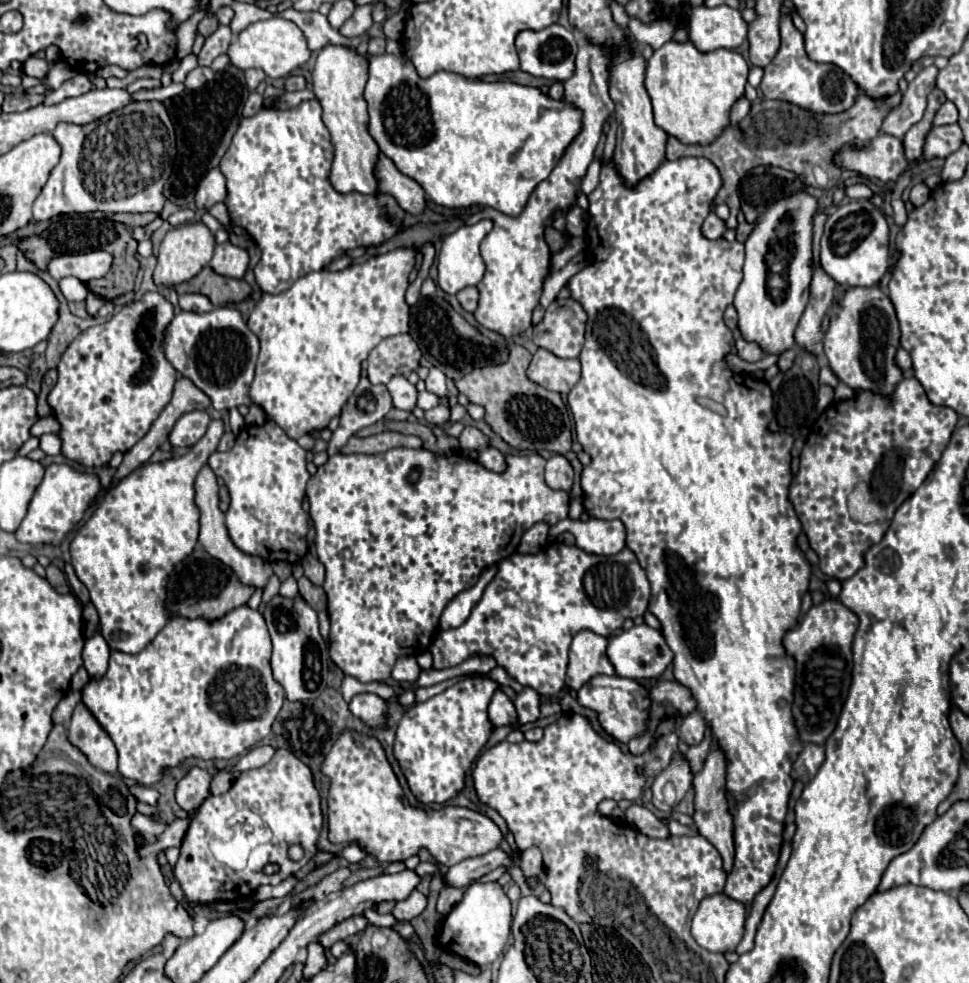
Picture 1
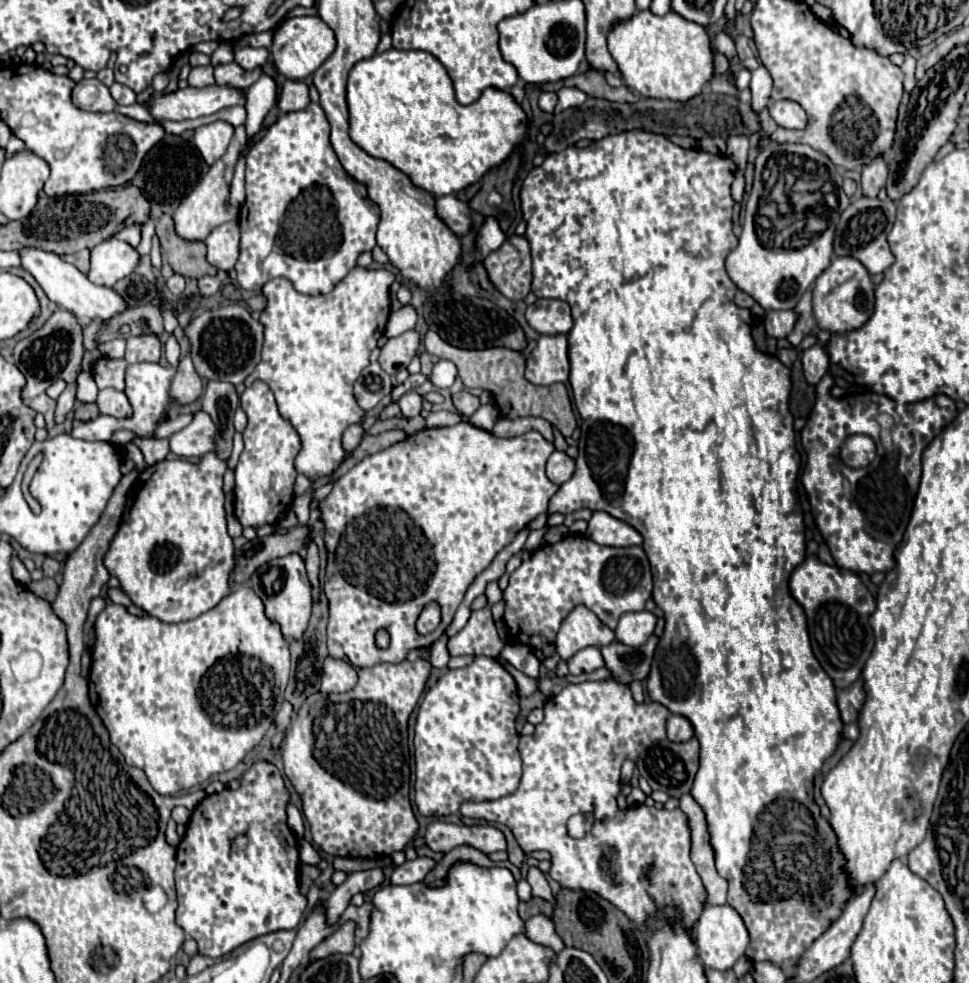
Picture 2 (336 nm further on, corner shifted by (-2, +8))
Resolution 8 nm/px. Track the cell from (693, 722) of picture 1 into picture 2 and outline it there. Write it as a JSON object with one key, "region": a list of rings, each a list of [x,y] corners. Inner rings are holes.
{"region":[[[670,714],[666,720],[666,736],[672,742],[686,742],[694,736],[694,728],[684,716]]]}

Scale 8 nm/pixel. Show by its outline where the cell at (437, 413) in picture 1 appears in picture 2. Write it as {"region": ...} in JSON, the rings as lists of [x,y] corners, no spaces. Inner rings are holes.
{"region":[[[462,390],[462,392],[454,394],[452,400],[454,400],[456,410],[458,410],[460,414],[464,414],[464,416],[472,416],[472,414],[480,408],[480,398],[474,396],[474,394],[470,394],[468,390]]]}

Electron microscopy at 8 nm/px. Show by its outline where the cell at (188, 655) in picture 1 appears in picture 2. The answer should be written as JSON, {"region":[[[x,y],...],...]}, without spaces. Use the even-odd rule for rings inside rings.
{"region":[[[250,586],[236,588],[230,596],[226,596],[216,608],[210,612],[204,612],[202,616],[186,622],[176,622],[168,624],[162,622],[154,616],[140,618],[130,614],[124,606],[108,602],[106,608],[98,614],[94,622],[94,632],[96,632],[96,642],[94,642],[94,652],[92,652],[92,672],[90,672],[90,692],[96,694],[96,710],[100,718],[104,720],[104,726],[110,732],[110,740],[118,750],[124,754],[126,762],[130,766],[136,766],[146,772],[152,788],[160,794],[176,794],[180,790],[188,790],[196,784],[206,782],[210,776],[232,770],[236,764],[242,762],[242,758],[262,740],[262,736],[268,732],[268,728],[274,722],[274,716],[278,714],[282,702],[284,702],[284,690],[288,684],[288,670],[290,670],[290,652],[288,652],[288,642],[282,638],[282,632],[278,630],[276,622],[270,622],[264,614],[264,602],[254,594]]]}

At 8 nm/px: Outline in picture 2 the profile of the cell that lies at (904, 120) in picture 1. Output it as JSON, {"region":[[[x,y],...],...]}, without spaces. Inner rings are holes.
{"region":[[[878,156],[876,160],[872,160],[872,164],[866,164],[862,168],[862,194],[868,198],[876,198],[878,190],[886,184],[888,178],[888,168],[884,162],[884,156]]]}

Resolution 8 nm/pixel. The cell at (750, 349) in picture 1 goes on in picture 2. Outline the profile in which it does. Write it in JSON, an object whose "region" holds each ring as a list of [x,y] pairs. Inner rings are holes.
{"region":[[[768,310],[766,312],[766,332],[768,336],[774,336],[774,338],[786,338],[794,324],[798,320],[798,314],[794,310]]]}

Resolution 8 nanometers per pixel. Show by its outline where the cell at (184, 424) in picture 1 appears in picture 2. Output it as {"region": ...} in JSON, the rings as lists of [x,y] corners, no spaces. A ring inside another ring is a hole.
{"region":[[[196,412],[192,424],[170,436],[170,450],[182,458],[202,458],[214,450],[214,422],[206,412]]]}

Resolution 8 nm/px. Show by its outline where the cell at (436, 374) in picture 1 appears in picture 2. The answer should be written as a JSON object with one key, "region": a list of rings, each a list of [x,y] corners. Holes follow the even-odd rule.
{"region":[[[440,360],[434,364],[432,368],[432,374],[430,374],[430,382],[436,386],[436,388],[450,388],[454,384],[458,376],[458,370],[452,362],[448,360]]]}

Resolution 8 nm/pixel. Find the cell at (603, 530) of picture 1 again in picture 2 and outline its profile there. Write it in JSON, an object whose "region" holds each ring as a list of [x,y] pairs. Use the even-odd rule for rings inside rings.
{"region":[[[594,512],[590,522],[588,522],[588,530],[586,536],[602,546],[640,546],[642,544],[642,536],[626,522],[612,518],[606,512]]]}

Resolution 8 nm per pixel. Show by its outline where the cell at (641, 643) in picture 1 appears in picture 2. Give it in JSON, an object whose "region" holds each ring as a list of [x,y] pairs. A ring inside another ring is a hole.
{"region":[[[648,610],[624,614],[616,626],[616,640],[626,646],[642,646],[654,632],[656,616]]]}

